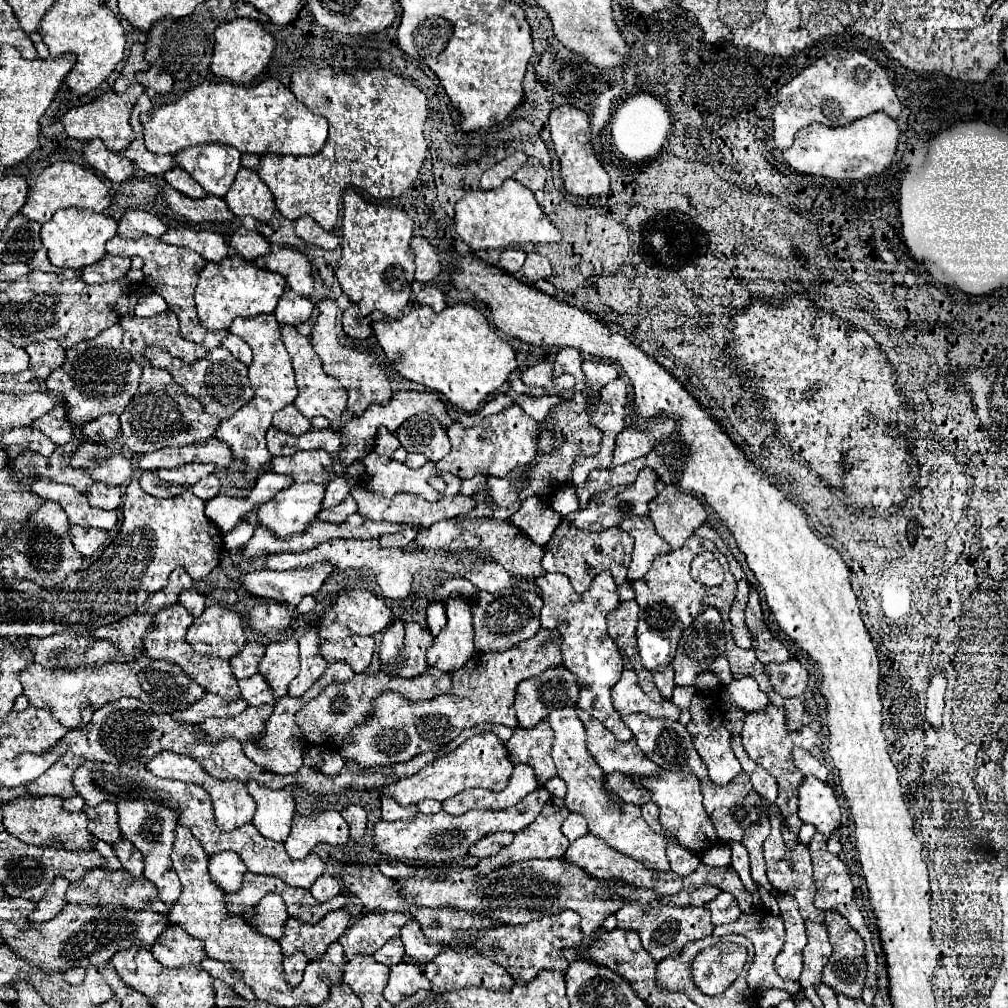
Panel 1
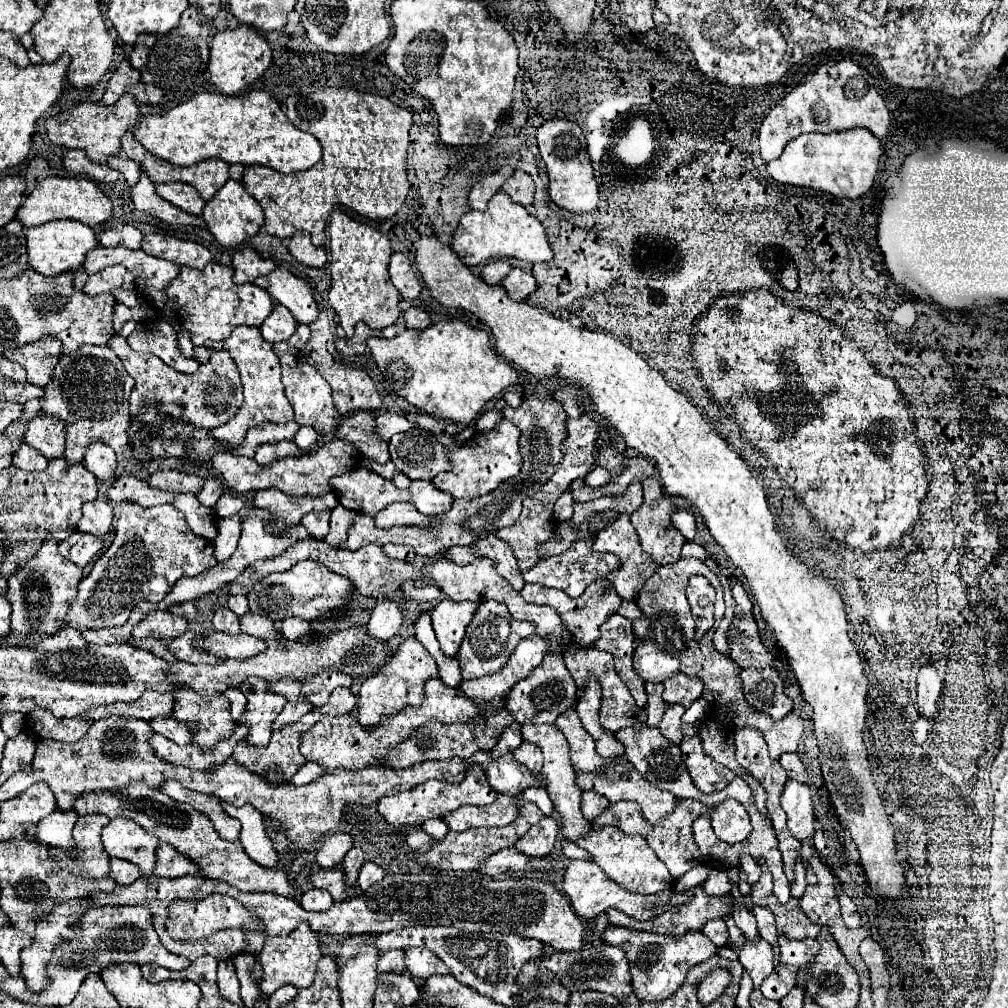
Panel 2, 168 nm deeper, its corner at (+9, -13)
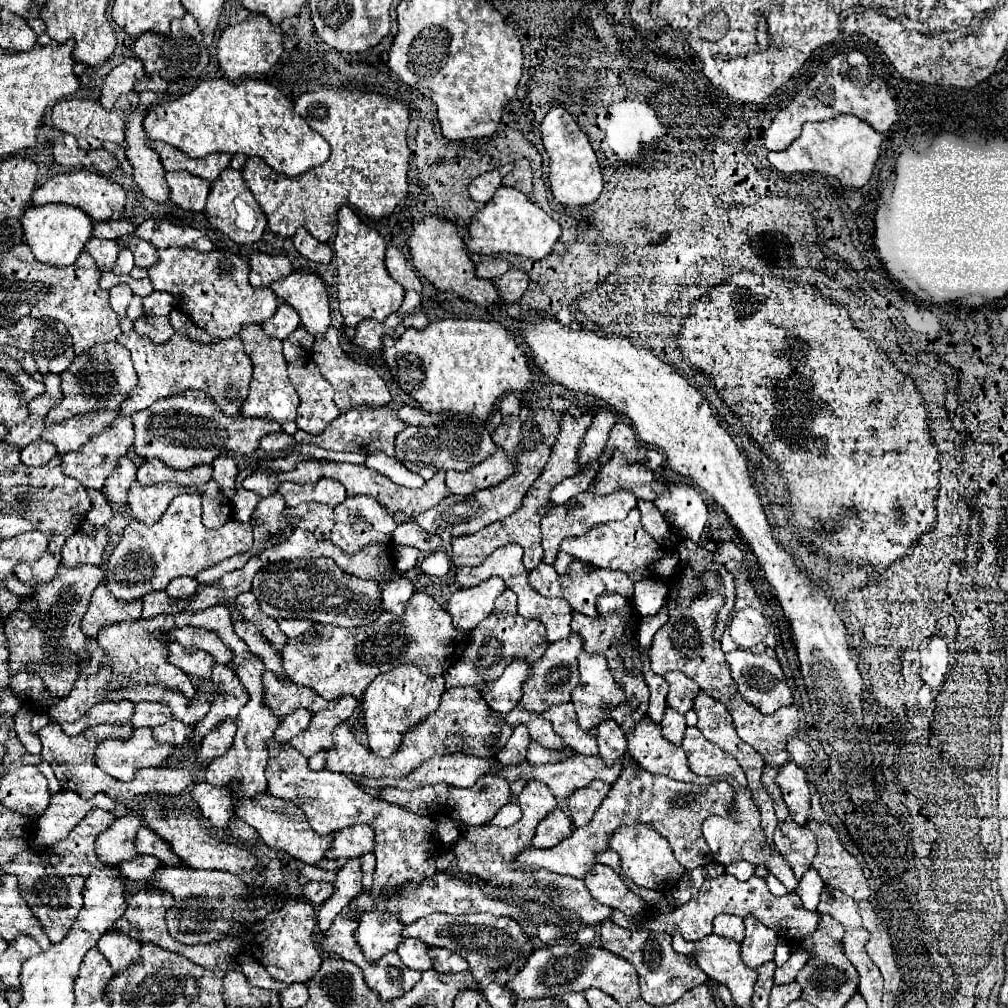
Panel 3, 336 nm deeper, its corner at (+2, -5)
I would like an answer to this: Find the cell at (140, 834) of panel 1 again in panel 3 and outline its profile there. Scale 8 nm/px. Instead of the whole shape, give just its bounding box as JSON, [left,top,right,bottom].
[95,814,141,864]

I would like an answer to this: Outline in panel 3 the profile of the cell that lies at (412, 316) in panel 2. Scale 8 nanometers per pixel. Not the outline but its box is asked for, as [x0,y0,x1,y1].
[405,312,429,330]

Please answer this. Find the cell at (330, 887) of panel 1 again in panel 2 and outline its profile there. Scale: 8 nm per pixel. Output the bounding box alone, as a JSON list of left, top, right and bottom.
[300,890,332,912]

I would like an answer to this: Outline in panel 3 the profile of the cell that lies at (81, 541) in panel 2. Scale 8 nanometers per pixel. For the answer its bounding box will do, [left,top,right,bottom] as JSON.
[63,526,107,568]

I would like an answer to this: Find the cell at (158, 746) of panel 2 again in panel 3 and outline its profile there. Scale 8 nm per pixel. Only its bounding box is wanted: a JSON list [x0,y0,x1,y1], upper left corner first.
[95,728,177,782]

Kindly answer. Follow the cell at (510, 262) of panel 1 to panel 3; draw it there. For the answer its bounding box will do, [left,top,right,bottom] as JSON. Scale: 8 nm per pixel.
[475,258,511,280]

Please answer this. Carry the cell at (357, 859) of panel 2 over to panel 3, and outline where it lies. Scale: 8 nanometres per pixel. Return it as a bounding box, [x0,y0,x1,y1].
[317,858,361,932]

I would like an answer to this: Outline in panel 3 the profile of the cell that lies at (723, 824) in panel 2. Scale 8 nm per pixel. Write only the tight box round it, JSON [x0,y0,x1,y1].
[515,760,733,878]

